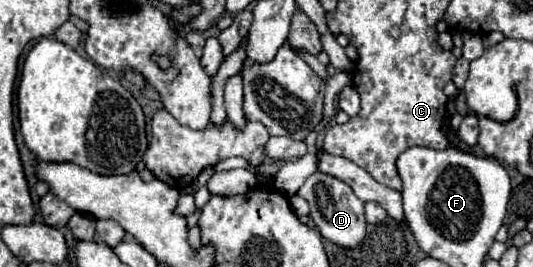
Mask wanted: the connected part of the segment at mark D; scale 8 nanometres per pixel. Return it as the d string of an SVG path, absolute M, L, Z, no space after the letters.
M315 172L307 178L307 182L299 188L297 194L309 202L311 218L313 218L315 226L319 228L319 232L325 240L329 240L341 248L355 248L363 242L365 228L367 228L367 222L363 216L363 202L353 194L349 184L337 180L329 174Z

